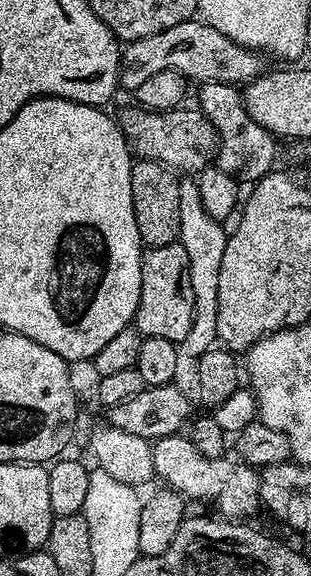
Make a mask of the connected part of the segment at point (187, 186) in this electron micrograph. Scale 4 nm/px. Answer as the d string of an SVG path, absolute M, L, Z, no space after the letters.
M183 179L179 182L181 191L181 227L178 244L185 247L189 255L189 284L193 287L193 323L189 335L181 342L181 349L191 359L198 359L203 353L216 348L219 341L217 331L217 279L221 279L221 259L225 256L227 235L220 222L201 207L201 191L197 191L194 179Z

